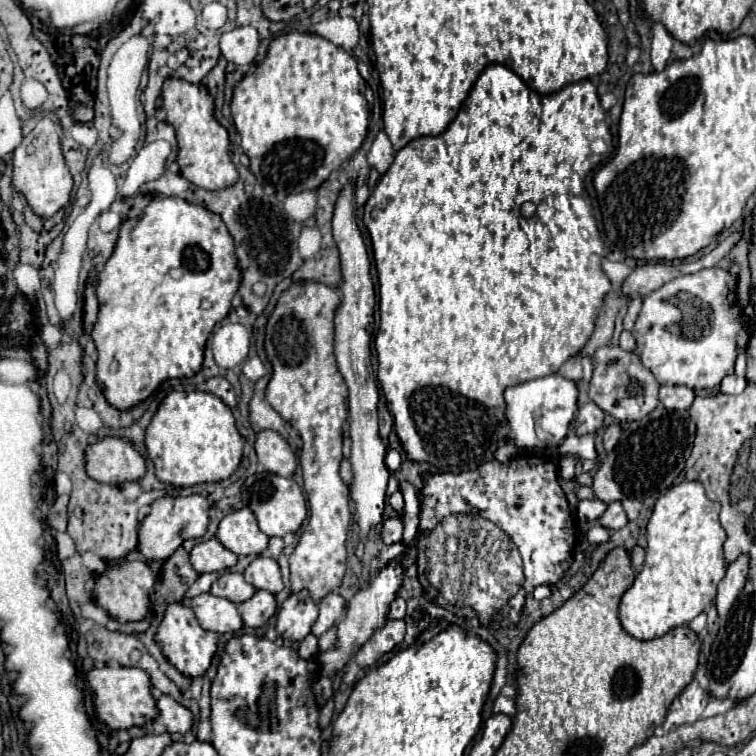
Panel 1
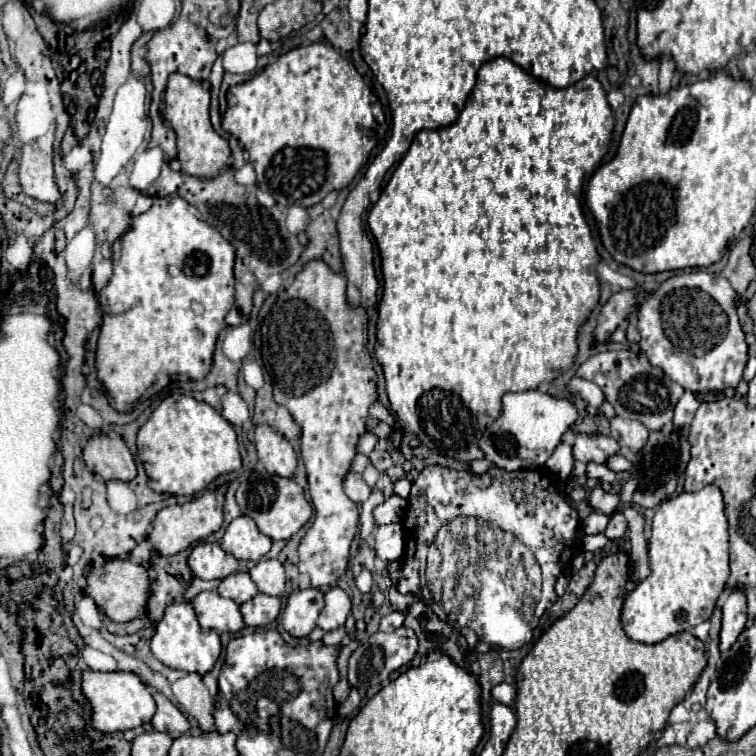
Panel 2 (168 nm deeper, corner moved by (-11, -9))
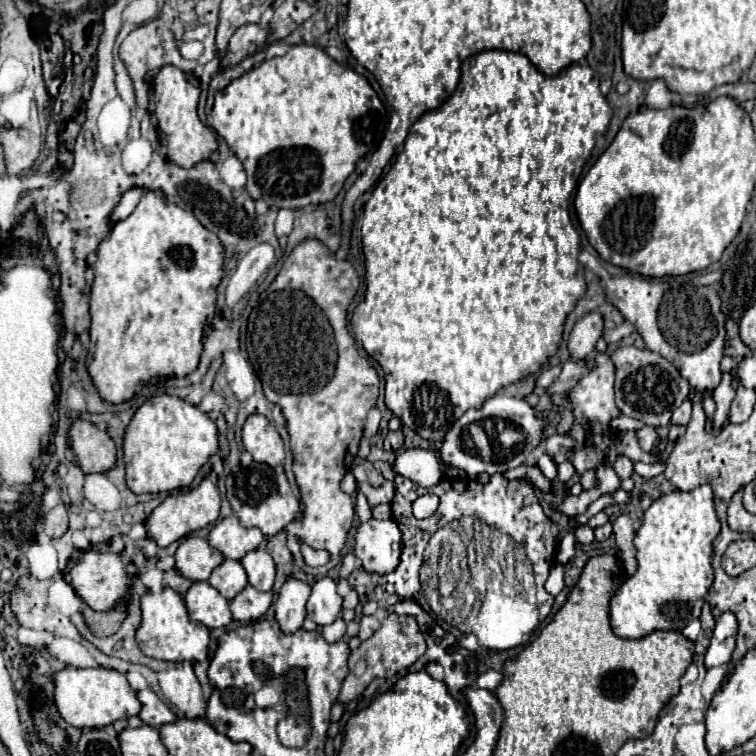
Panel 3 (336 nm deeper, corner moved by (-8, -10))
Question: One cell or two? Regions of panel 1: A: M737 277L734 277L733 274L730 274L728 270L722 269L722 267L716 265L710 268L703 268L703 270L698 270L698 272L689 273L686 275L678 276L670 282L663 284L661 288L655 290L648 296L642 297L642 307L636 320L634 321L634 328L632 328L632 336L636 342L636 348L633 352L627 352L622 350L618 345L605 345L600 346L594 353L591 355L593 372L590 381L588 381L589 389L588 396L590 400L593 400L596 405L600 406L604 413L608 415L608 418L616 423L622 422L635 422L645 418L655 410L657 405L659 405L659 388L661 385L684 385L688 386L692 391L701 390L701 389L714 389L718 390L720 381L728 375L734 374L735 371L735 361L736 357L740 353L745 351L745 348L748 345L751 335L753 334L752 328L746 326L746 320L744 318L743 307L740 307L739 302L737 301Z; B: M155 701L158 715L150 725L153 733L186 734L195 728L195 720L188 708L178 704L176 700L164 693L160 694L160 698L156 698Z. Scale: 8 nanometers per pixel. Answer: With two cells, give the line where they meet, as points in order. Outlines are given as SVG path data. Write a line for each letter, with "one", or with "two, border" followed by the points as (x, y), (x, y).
A: two, border (635, 351), (639, 361), (649, 369), (651, 374), (661, 384)
B: one

